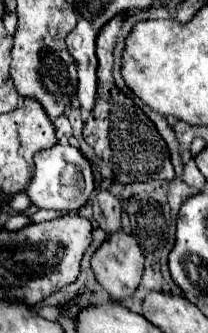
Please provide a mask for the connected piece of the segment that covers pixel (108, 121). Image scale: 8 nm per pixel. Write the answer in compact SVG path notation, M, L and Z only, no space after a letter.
M114 17L110 23L104 25L104 29L98 35L96 41L96 55L98 55L98 93L96 93L96 105L90 111L86 123L84 123L84 139L88 145L94 147L96 155L110 163L118 181L122 183L134 183L134 181L152 181L152 179L174 179L174 167L170 163L168 147L164 139L158 135L154 123L126 97L122 95L114 81L112 81L112 51L116 45L116 37L120 33L122 17Z

